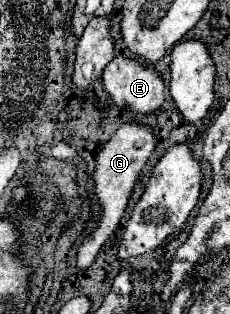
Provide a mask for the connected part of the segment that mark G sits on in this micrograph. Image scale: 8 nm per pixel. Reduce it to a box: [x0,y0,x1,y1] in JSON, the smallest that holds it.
[76,121,158,271]

